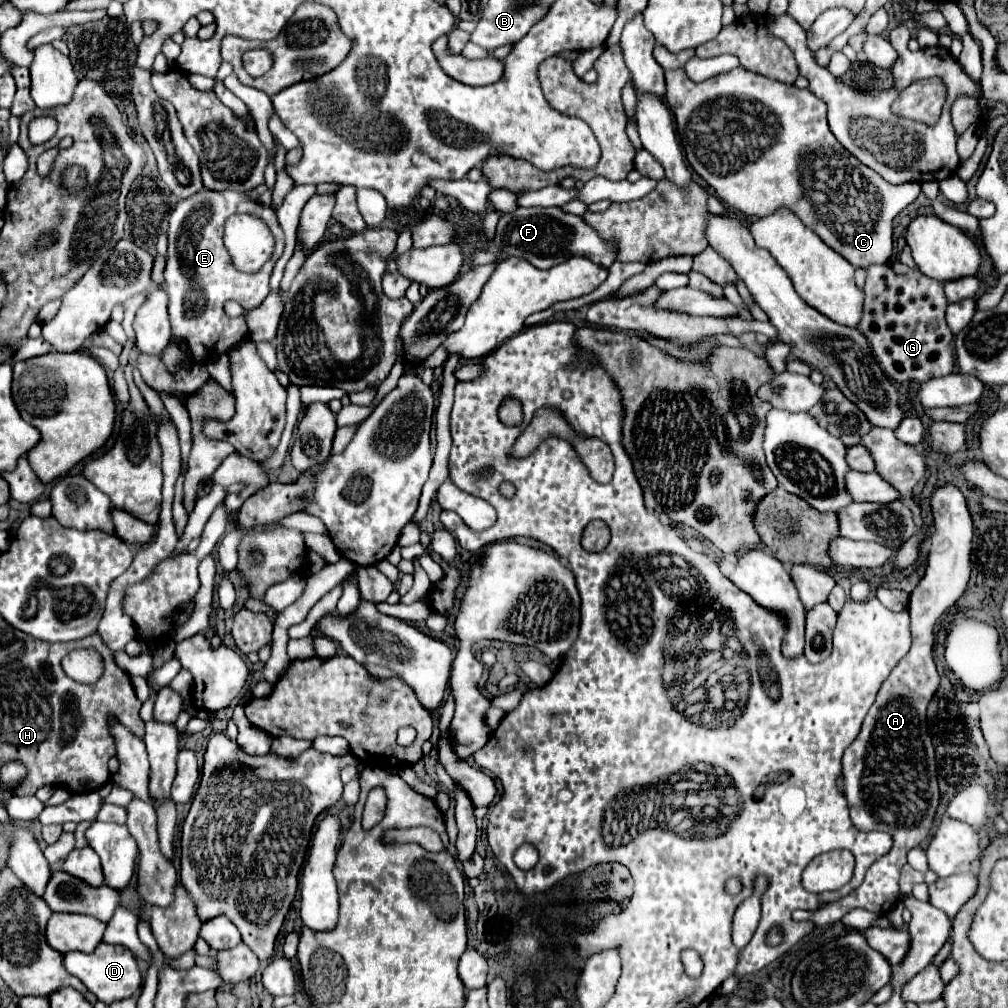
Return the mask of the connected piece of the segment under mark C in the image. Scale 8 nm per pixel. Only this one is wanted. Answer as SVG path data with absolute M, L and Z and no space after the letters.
M741 67L703 83L693 83L683 69L673 69L665 71L665 81L665 101L675 115L685 157L723 203L747 217L767 217L787 207L851 265L869 267L869 263L889 261L893 253L893 219L919 197L921 185L891 185L879 173L845 153L837 145L837 139L833 139L827 125L827 105L819 97L809 89L797 89L795 85L785 85Z

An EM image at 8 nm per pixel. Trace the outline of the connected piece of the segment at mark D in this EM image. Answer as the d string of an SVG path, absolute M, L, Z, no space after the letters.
M101 943L93 953L85 955L85 953L65 953L65 969L79 977L87 989L105 1005L111 1005L113 1001L119 999L127 999L133 997L143 979L141 979L141 971L137 967L137 961L133 957L133 953L129 953L129 949L125 949L123 945L109 945L109 943Z

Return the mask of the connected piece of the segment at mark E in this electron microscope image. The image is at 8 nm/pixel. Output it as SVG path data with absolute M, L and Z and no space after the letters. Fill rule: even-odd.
M201 189L193 197L187 197L177 203L169 217L169 247L167 247L167 267L165 267L165 289L169 297L169 317L173 335L187 341L187 347L195 359L195 363L203 363L219 353L227 353L237 341L249 335L245 315L235 319L227 317L223 311L225 301L237 301L245 311L259 307L269 295L269 277L273 273L275 261L281 257L285 247L285 237L279 227L277 215L271 207L263 207L259 201L247 197L245 191L213 191ZM233 213L257 213L257 217L265 217L269 229L275 235L275 253L263 265L261 273L237 273L233 263L229 261L229 253L225 253L225 245L221 241L223 225L227 217Z

